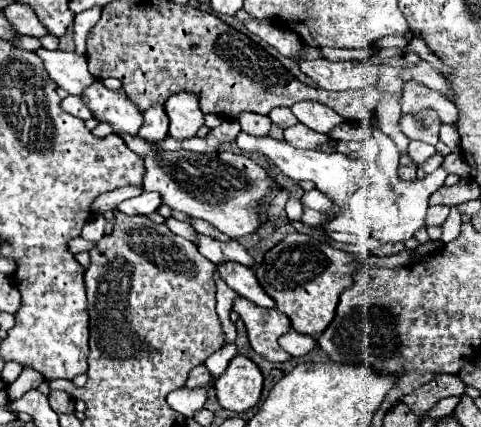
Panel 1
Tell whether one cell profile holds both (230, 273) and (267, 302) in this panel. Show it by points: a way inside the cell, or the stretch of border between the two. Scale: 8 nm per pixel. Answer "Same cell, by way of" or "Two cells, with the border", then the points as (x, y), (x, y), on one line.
Same cell, by way of (256, 297)

